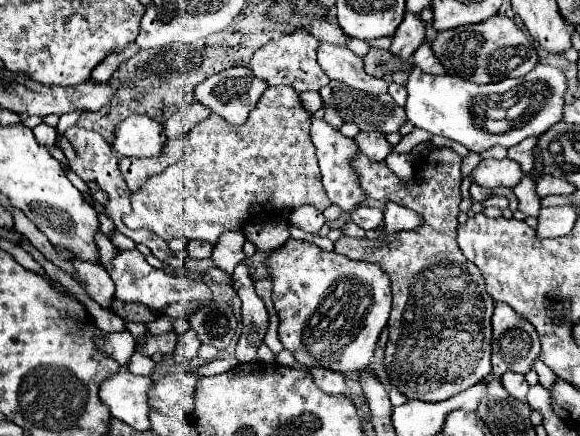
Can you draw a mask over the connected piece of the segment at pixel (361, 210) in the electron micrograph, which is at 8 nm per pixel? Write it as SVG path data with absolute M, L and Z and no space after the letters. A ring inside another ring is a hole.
M359 205L351 211L351 219L363 229L375 229L383 223L383 211L379 211L377 205Z

